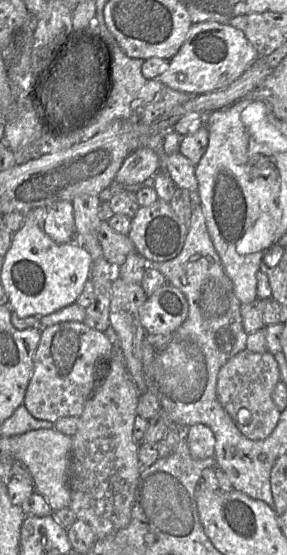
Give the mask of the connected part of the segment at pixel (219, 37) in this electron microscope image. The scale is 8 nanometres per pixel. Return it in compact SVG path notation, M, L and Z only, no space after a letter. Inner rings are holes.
M195 23L177 54L169 60L168 68L156 79L174 90L201 95L227 88L259 57L245 34L229 23Z

